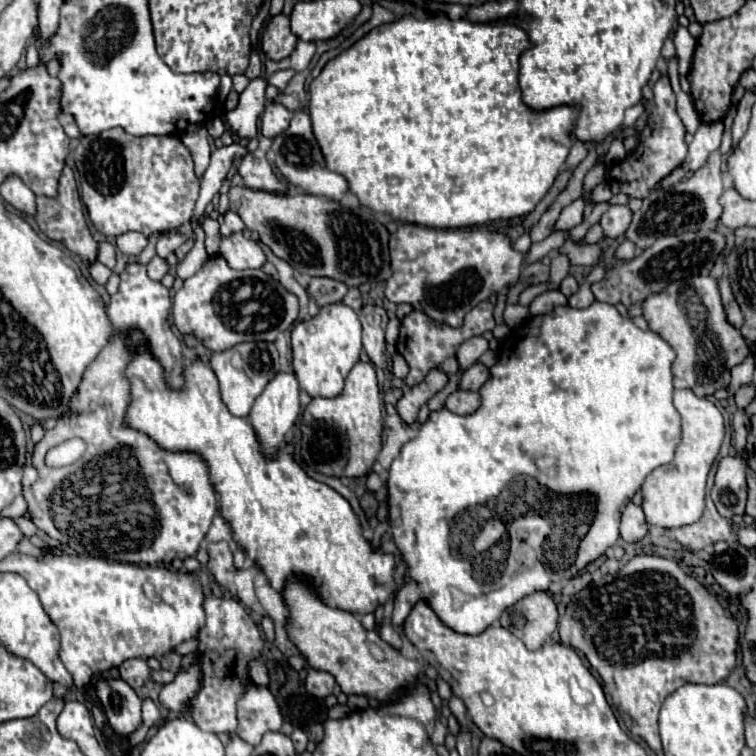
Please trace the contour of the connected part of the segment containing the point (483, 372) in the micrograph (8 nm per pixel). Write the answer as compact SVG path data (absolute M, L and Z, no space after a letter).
M476 362L476 364L472 364L472 366L462 374L460 388L462 388L462 390L474 390L474 392L478 392L488 378L490 378L490 368L486 368L484 364Z

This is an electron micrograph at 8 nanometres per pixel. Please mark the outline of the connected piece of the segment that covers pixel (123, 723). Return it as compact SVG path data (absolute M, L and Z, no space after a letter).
M122 678L98 680L96 696L102 704L110 728L116 734L128 736L142 724L142 716L140 716L142 700L134 692L134 688L126 684Z

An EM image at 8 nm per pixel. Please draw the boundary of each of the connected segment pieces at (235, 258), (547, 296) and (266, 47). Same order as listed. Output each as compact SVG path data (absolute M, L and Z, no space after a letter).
M236 232L220 242L220 256L230 264L234 270L246 270L246 268L262 268L266 262L266 256L258 242L244 238L242 232Z
M548 290L548 292L540 294L540 296L536 296L528 308L530 308L532 316L542 316L542 314L552 312L554 306L564 306L566 302L568 300L560 290Z
M284 14L274 16L266 24L266 30L262 36L262 50L268 58L282 60L296 50L296 44L298 44L298 36L290 30L288 16L284 16Z

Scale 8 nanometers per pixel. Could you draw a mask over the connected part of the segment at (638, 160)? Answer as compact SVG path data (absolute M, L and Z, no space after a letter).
M660 76L660 80L652 88L654 98L644 102L644 108L648 110L648 122L640 134L640 144L634 154L626 156L618 164L614 164L608 170L608 184L612 194L628 194L628 198L640 198L644 200L650 192L660 188L660 182L670 176L678 166L682 166L688 144L686 144L686 128L676 112L676 94L670 86L668 76Z

